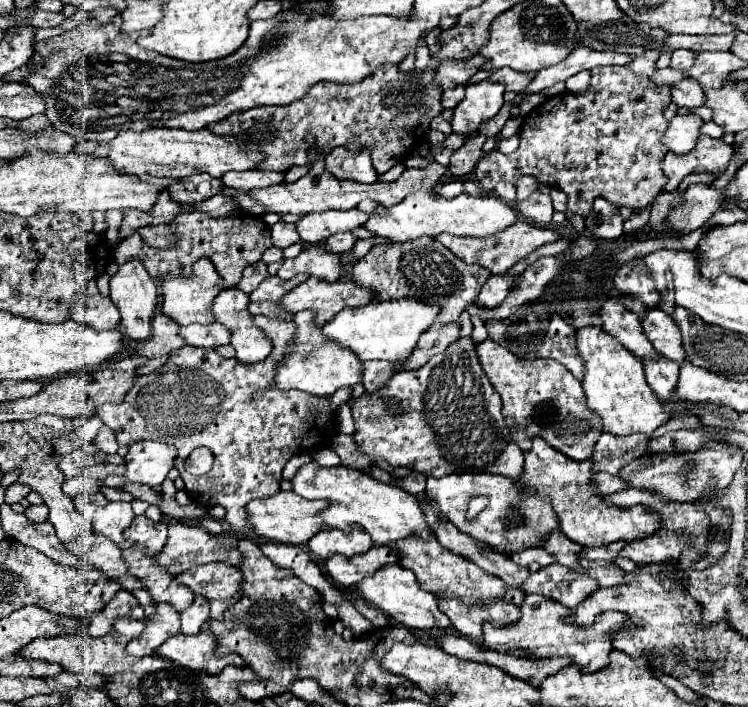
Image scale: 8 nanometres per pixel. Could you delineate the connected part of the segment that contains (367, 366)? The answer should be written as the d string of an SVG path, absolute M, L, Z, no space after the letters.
M364 361L362 363L362 385L366 389L366 393L374 393L374 389L378 389L378 385L384 385L394 369L398 369L402 365L402 361L398 363L388 363L388 361Z

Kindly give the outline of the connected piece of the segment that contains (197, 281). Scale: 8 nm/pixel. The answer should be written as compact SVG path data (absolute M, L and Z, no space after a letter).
M200 257L198 261L194 261L190 277L180 275L174 279L162 279L160 287L162 287L162 313L168 315L170 319L174 319L178 325L190 325L190 323L206 325L206 323L214 321L210 317L210 301L222 291L222 279L218 277L210 259Z

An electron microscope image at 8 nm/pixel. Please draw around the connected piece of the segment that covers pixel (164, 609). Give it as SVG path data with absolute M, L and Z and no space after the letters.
M154 603L154 615L146 619L144 631L140 637L128 641L126 651L130 655L152 655L156 651L156 647L160 647L168 637L176 635L180 631L180 623L178 617L180 613L170 609L170 605L166 603Z

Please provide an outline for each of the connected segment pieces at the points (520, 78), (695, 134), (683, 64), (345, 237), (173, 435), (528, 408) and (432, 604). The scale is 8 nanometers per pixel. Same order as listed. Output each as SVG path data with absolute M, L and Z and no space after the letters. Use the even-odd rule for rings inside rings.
M500 69L498 77L502 79L502 83L508 87L508 91L516 91L520 93L522 89L526 89L530 77L534 77L534 73L516 73L512 69Z
M676 115L674 119L670 119L662 143L670 153L682 155L688 149L694 149L694 141L700 137L700 125L702 119L696 115Z
M676 49L672 53L672 59L670 59L670 67L672 69L686 69L690 67L694 61L694 51L686 51L686 49Z
M336 233L334 237L330 237L324 243L318 243L318 247L328 249L330 253L346 253L352 249L352 245L356 243L356 237L352 233Z
M256 315L253 319L274 343L272 353L264 361L244 365L238 359L220 357L214 349L186 345L184 349L172 351L168 361L158 371L150 375L138 375L122 403L110 403L110 405L104 403L96 409L96 415L102 419L102 423L108 425L112 431L118 431L116 439L120 445L130 445L142 439L172 443L178 449L178 457L174 465L180 471L180 477L184 479L190 499L200 507L212 507L216 503L222 505L226 509L228 525L236 531L246 529L246 513L244 513L246 501L258 497L270 497L276 491L280 491L282 467L294 453L302 453L320 445L330 445L332 435L336 433L336 419L330 413L328 397L320 399L320 397L310 397L310 393L304 391L278 391L274 387L272 377L276 363L288 353L287 347L294 341L296 324L276 317L270 319L264 315ZM194 447L208 447L214 453L216 465L212 465L208 475L196 477L186 473L184 461L188 453L194 451Z
M492 339L476 343L476 353L486 377L502 397L502 415L512 429L510 437L522 449L530 447L532 435L538 435L574 461L590 459L594 441L602 435L602 421L586 409L580 381L562 363L542 357L520 359Z
M384 565L372 577L362 579L354 585L354 591L360 593L368 603L374 603L382 613L388 613L394 621L408 625L412 629L432 629L432 627L450 627L450 619L438 609L436 597L418 587L414 573L402 569L400 565Z

